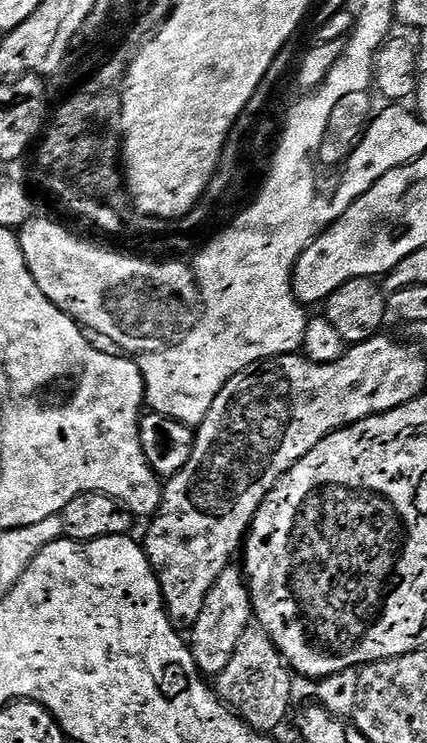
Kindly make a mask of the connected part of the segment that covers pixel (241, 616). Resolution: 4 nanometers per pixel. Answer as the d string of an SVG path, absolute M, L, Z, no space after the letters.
M231 564L219 575L203 602L201 613L190 628L192 634L188 636L188 645L201 675L215 678L229 665L230 658L233 657L242 634L248 630L253 616L249 585L243 571Z

